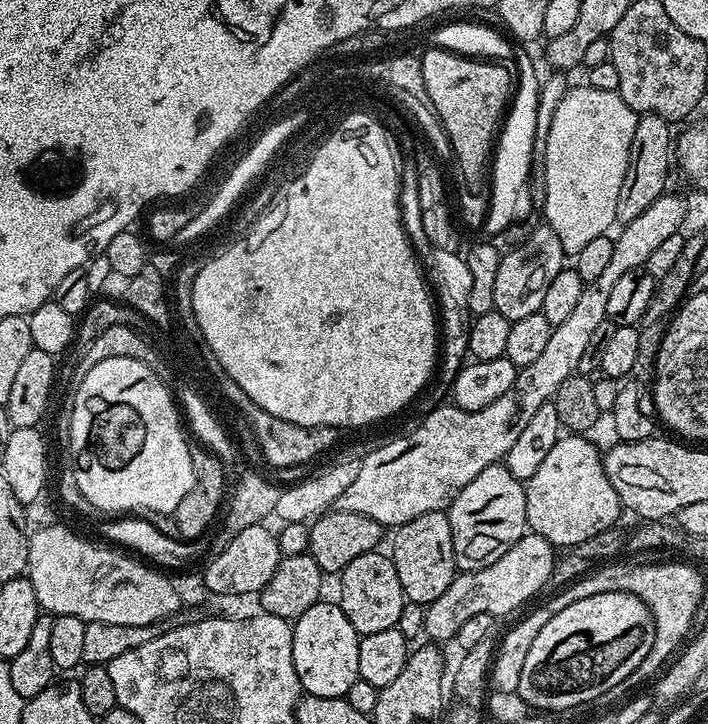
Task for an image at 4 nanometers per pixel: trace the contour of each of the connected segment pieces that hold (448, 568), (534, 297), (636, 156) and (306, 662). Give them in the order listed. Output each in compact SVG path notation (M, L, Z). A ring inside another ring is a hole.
M447 511L422 514L400 525L391 536L390 555L394 570L398 570L398 582L402 582L405 601L427 606L442 598L442 594L446 594L446 586L450 586L450 582L458 574L454 538Z
M546 222L541 223L541 228L534 229L517 248L501 255L498 278L494 278L494 311L511 321L527 318L529 314L540 311L542 298L546 298L546 289L565 267L566 253L562 250L558 234L554 234Z
M641 115L636 122L634 138L628 151L630 167L628 175L622 182L622 190L618 194L616 219L621 225L634 221L651 203L664 195L668 184L668 167L674 164L674 131L673 125L660 116Z
M319 602L310 606L292 624L292 653L294 670L298 674L301 689L307 695L318 698L347 697L350 686L360 679L358 670L358 646L361 635L354 630L350 618L340 609L339 603Z

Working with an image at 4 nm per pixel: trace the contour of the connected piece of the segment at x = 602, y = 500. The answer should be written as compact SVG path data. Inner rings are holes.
M564 434L560 441L546 454L542 466L526 481L526 514L528 527L533 533L546 538L557 549L571 549L573 546L592 538L599 531L613 527L617 523L622 505L610 478L604 469L604 458L601 449L596 449L584 434Z

